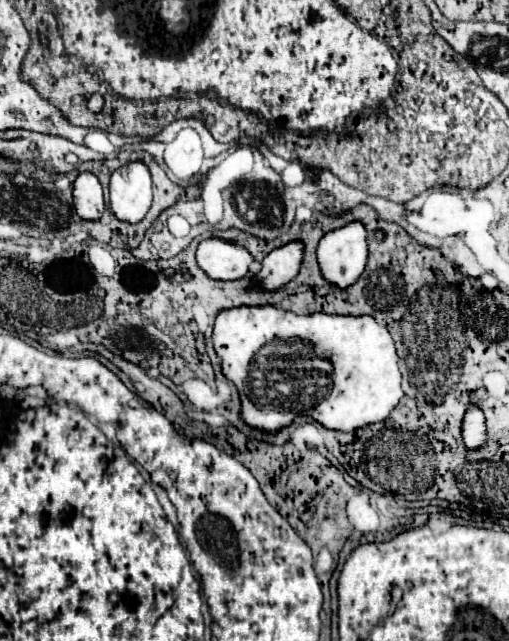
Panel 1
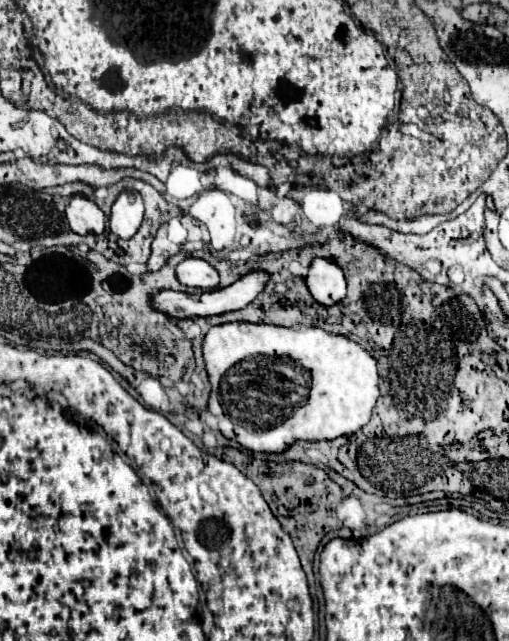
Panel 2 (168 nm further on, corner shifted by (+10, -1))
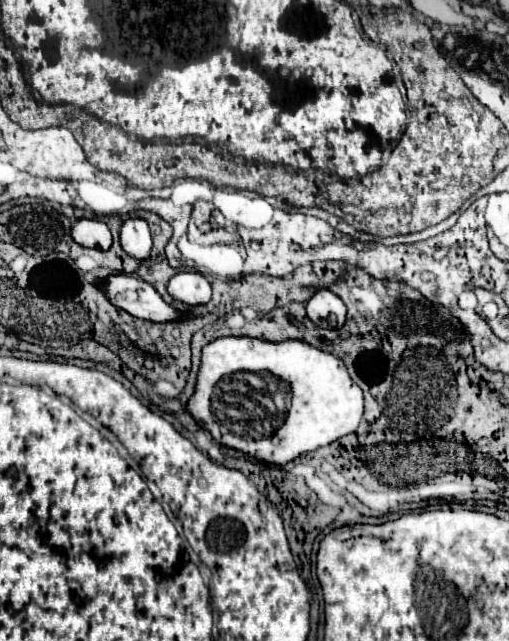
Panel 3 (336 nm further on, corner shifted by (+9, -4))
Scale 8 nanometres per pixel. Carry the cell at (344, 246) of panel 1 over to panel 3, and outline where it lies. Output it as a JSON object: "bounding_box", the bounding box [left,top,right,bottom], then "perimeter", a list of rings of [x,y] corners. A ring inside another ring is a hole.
{"bounding_box":[307,288,347,328],"perimeter":[[[319,288],[307,302],[307,316],[323,328],[337,328],[345,322],[347,308],[329,288]]]}

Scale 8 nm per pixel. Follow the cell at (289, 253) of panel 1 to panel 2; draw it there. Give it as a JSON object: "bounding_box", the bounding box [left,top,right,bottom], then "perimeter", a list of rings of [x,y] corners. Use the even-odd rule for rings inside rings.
{"bounding_box":[152,271,268,319],"perimeter":[[[252,271],[248,275],[244,275],[240,281],[236,281],[234,285],[226,287],[226,289],[214,289],[214,291],[204,291],[204,293],[178,293],[178,291],[170,291],[170,289],[162,289],[162,291],[154,291],[152,293],[152,307],[172,319],[194,319],[194,317],[212,317],[212,315],[222,315],[228,311],[238,311],[242,307],[246,307],[266,285],[268,275],[264,271]]]}

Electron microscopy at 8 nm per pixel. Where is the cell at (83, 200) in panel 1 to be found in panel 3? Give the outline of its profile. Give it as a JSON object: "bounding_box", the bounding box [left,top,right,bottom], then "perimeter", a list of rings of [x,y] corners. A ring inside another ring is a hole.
{"bounding_box":[71,218,111,250],"perimeter":[[[81,218],[73,224],[71,236],[77,244],[87,248],[99,248],[107,250],[111,246],[111,232],[109,226],[95,218]]]}

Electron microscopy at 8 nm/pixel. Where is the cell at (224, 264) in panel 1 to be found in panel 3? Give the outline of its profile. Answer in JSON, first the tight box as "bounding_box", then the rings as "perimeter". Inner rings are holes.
{"bounding_box":[167,270,211,306],"perimeter":[[[183,270],[177,272],[169,284],[167,284],[167,292],[175,298],[181,300],[189,306],[197,306],[197,304],[205,304],[211,300],[211,284],[209,280],[197,272],[197,270]]]}

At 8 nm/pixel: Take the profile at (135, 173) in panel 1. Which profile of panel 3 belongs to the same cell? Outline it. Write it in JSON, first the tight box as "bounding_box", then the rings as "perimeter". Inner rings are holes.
{"bounding_box":[119,218,151,260],"perimeter":[[[129,218],[123,222],[121,226],[121,232],[119,232],[119,238],[121,238],[121,246],[123,250],[137,258],[137,260],[145,260],[149,258],[149,252],[151,252],[151,234],[149,234],[149,226],[143,218]]]}

